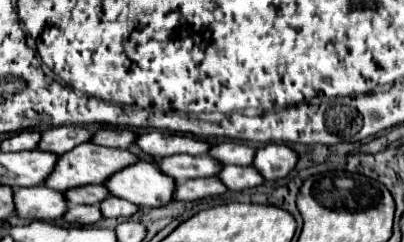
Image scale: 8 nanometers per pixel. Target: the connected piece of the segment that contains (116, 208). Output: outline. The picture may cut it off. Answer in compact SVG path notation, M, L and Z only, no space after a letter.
M108 197L108 199L104 199L102 205L100 205L100 209L104 209L104 219L106 217L126 217L128 219L130 215L134 215L134 213L140 211L138 205L134 207L134 203L124 201L120 197Z

